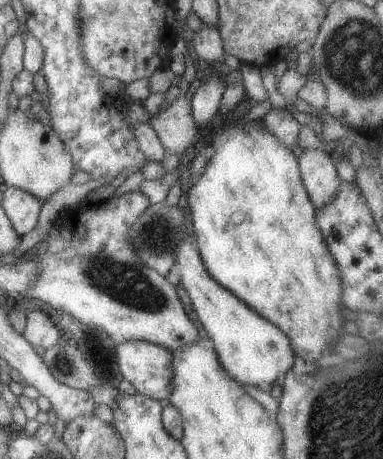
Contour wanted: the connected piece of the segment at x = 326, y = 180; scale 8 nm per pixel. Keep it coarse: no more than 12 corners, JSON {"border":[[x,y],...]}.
{"border":[[301,150],[301,181],[315,208],[338,192],[327,150]]}

